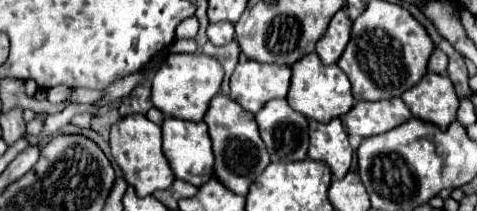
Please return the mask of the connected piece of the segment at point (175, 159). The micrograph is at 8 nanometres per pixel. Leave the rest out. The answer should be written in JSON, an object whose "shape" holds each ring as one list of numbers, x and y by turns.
{"shape":[[165,117,161,127,163,127,163,153,169,159,175,177,197,187,205,185,213,177,213,151,211,151,207,125,203,121,193,123,175,117]]}

